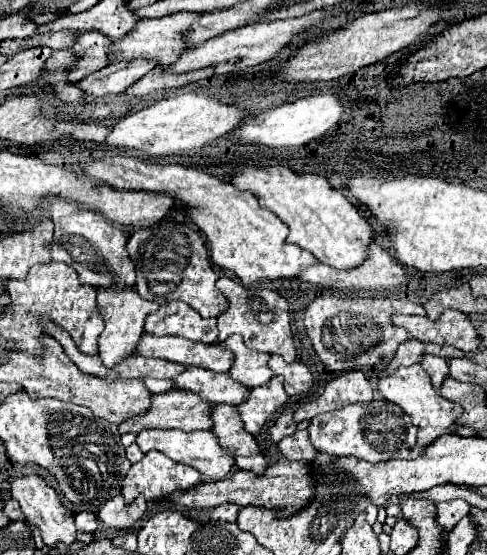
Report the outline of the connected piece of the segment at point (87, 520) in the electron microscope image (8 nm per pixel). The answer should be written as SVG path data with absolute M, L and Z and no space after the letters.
M78 512L74 516L74 522L76 522L76 528L82 532L96 532L98 528L98 520L92 512Z

